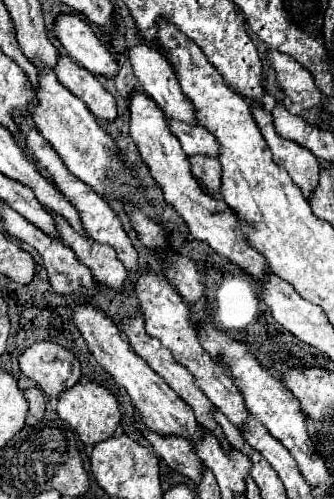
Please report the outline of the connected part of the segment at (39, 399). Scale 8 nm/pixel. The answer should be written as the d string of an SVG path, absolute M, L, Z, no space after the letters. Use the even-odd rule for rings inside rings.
M39 387L25 389L25 399L29 401L29 413L27 413L27 425L35 425L43 419L47 403L45 403L45 393Z

